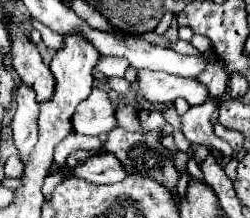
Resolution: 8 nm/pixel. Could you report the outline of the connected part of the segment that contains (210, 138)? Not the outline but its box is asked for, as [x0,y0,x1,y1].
[182,96,233,156]

